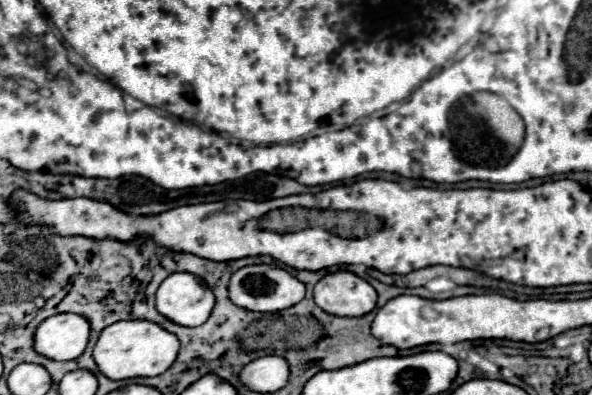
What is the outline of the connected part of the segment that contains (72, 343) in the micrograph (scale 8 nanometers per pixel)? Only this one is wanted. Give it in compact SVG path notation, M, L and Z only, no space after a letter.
M56 314L44 320L34 334L36 352L52 360L78 358L90 340L90 322L80 314Z

